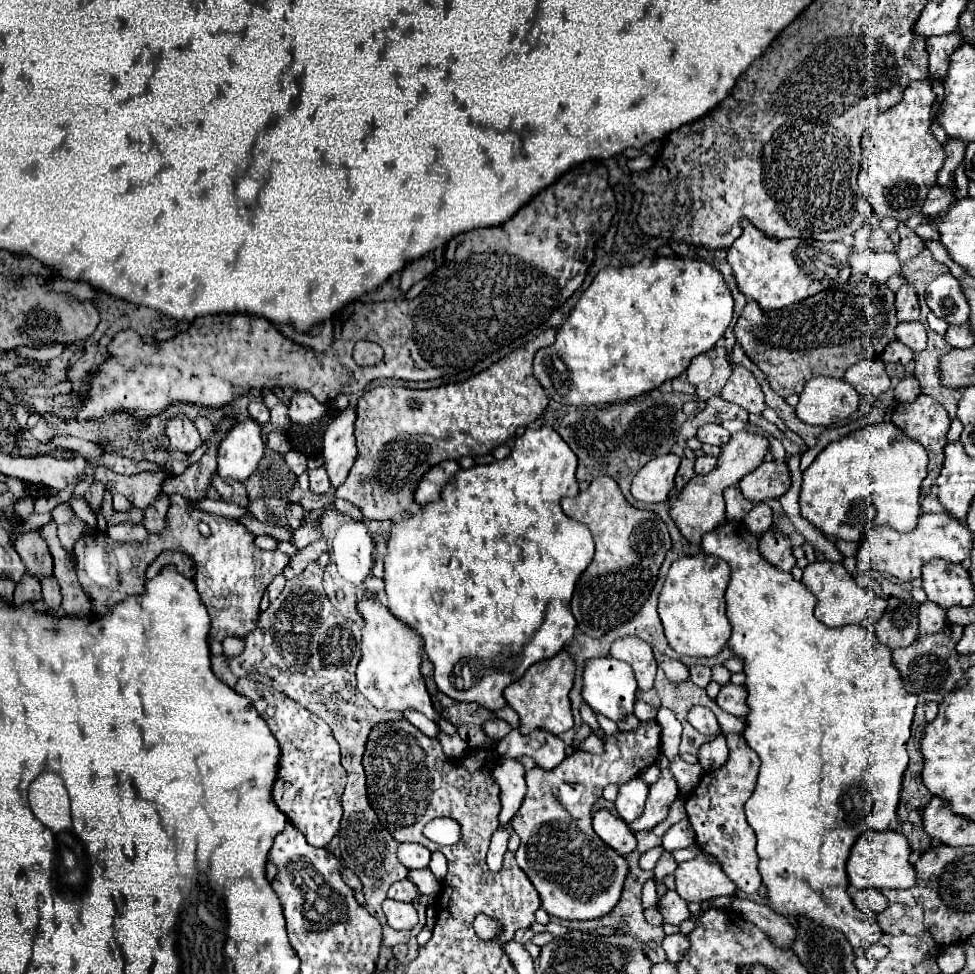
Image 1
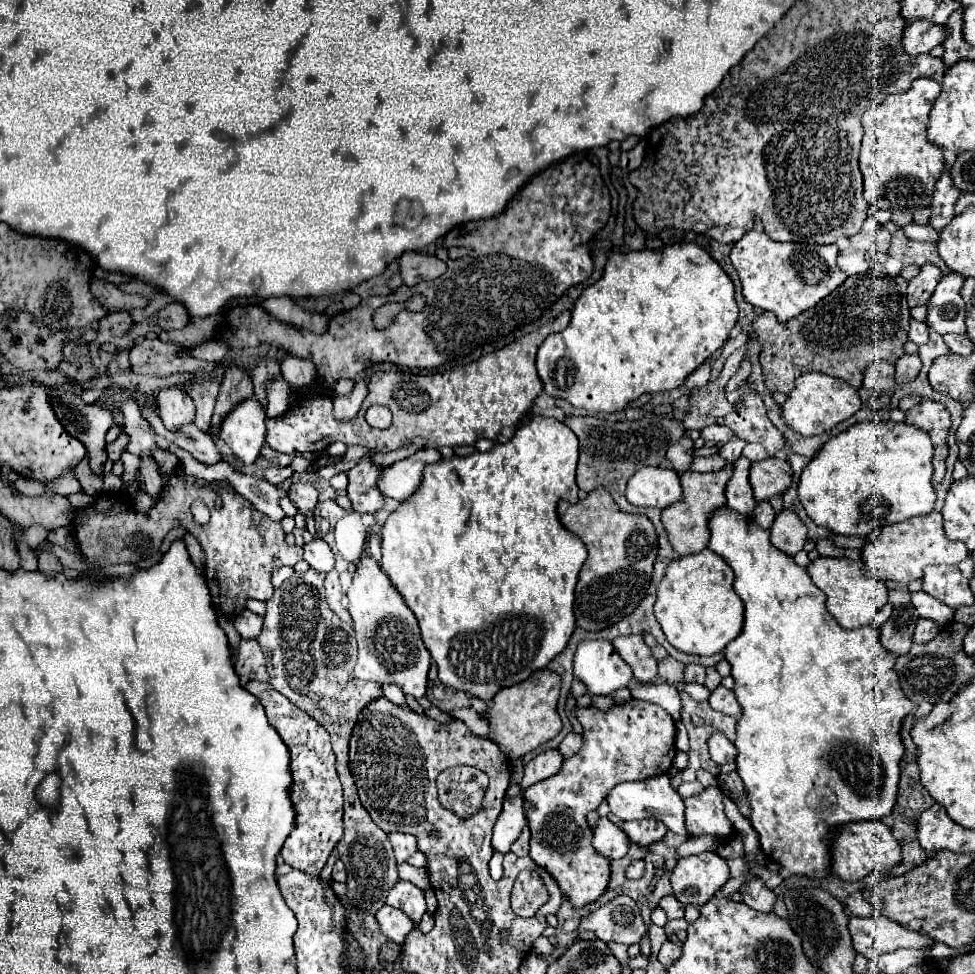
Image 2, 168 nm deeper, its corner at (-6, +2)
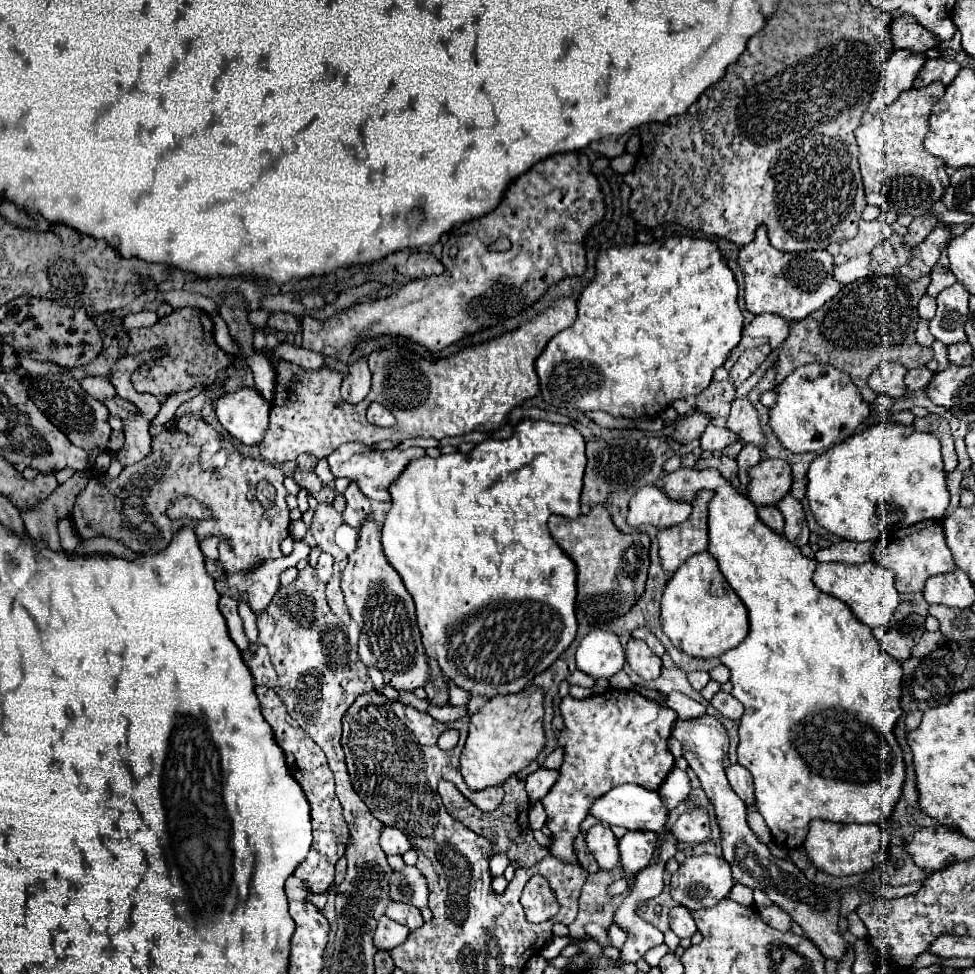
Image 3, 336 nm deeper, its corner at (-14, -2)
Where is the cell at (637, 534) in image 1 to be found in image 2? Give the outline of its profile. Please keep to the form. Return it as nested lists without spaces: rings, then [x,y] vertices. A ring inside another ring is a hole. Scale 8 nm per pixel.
[[[605,487],[593,489],[583,501],[577,503],[561,501],[557,513],[561,523],[579,535],[589,549],[589,557],[583,563],[575,587],[577,625],[593,633],[603,631],[611,623],[631,615],[643,601],[651,585],[653,563],[659,553],[657,531],[649,517],[621,511]]]

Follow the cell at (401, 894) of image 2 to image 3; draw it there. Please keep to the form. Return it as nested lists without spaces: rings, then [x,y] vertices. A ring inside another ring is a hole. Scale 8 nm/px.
[[[389,903],[385,915],[389,919],[401,923],[401,925],[407,925],[411,931],[417,929],[417,927],[421,927],[425,923],[423,917],[421,917],[421,913],[419,913],[419,909],[413,907],[413,905],[407,905],[407,903]]]

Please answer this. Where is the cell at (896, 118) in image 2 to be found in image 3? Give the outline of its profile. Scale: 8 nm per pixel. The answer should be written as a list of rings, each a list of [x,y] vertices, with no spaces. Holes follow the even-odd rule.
[[[935,81],[921,89],[903,91],[889,107],[855,129],[859,145],[859,167],[865,189],[865,201],[877,205],[883,211],[925,215],[929,207],[941,199],[949,185],[949,175],[937,157],[931,157],[923,149],[923,139],[929,131],[931,107],[943,97],[945,85]]]

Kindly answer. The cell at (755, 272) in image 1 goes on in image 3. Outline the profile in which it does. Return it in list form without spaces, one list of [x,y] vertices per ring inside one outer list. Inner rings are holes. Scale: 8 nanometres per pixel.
[[[759,227],[755,239],[739,251],[739,265],[745,273],[745,305],[753,315],[773,313],[787,321],[801,321],[841,289],[833,279],[833,257],[827,251],[777,251],[769,245],[765,227]]]

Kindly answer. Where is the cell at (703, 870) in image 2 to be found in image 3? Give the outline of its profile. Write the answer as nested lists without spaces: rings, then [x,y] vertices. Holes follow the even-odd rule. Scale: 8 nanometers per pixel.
[[[697,855],[697,857],[687,857],[679,865],[677,873],[671,877],[671,897],[679,905],[693,911],[693,909],[703,909],[703,907],[713,907],[715,903],[719,903],[721,899],[725,899],[729,895],[733,885],[735,885],[735,881],[731,877],[731,869],[729,869],[727,861],[723,861],[723,857]]]

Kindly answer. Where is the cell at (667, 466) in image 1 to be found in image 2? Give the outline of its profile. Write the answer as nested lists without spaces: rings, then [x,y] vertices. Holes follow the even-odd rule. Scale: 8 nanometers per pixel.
[[[643,467],[629,479],[625,497],[631,505],[665,509],[681,497],[679,475],[673,469]]]

